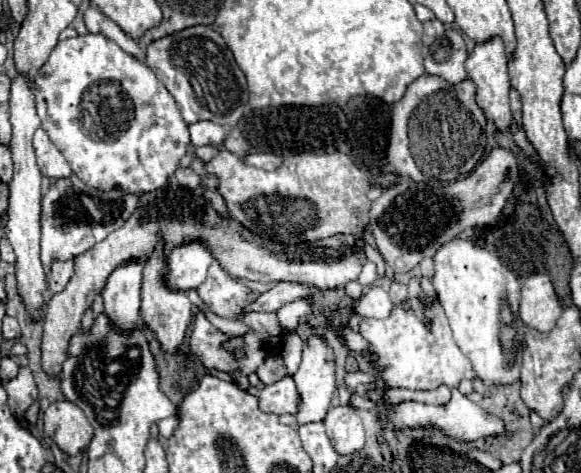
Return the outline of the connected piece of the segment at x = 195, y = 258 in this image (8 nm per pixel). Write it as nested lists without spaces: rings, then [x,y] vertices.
[[[201,242],[175,248],[167,258],[165,284],[177,292],[195,290],[205,282],[209,264],[213,264],[213,256]]]

